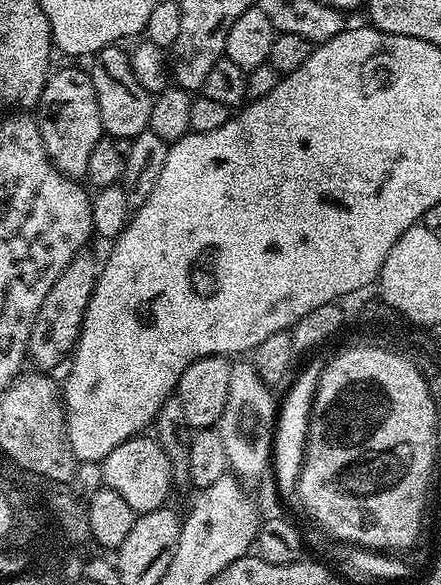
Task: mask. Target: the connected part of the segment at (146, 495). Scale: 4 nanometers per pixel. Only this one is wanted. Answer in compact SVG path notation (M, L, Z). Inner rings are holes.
M143 433L134 435L128 441L116 445L112 453L108 453L100 460L102 467L101 486L112 489L132 505L136 513L160 509L167 506L170 495L170 483L175 482L174 474L170 468L168 457L159 445L157 438Z

